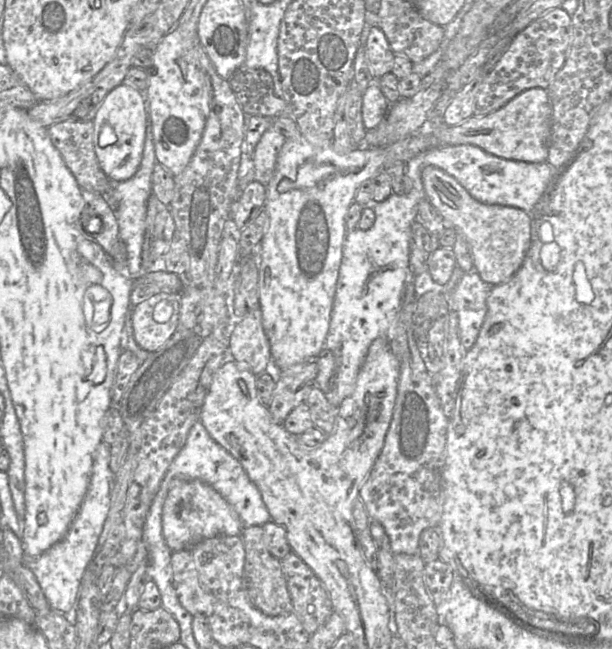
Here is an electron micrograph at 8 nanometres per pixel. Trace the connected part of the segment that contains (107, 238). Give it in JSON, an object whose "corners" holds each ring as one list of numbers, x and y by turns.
{"corners":[[81,190,85,201,81,213,82,227,98,241,106,253,109,253,117,241,121,240,115,210,104,195]]}

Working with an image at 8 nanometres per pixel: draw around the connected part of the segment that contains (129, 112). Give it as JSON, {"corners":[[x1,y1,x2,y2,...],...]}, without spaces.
{"corners":[[121,83,105,97,94,119,93,144,98,162,111,182,131,178,143,157,147,128,146,91]]}

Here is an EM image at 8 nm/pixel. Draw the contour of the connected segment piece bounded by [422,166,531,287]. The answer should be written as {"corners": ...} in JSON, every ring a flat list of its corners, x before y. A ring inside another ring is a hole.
{"corners":[[435,166,422,170,425,194,443,220,461,232,469,243,474,271,491,287,511,280,522,266,530,247,531,214,497,204,485,204,474,199,459,182]]}

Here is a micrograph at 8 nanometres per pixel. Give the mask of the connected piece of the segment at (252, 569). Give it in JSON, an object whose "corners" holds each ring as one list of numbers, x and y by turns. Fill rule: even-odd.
{"corners":[[262,526,244,527,240,535,245,548,243,581,252,605,268,616,278,616,293,611,281,562,272,556,263,543]]}

